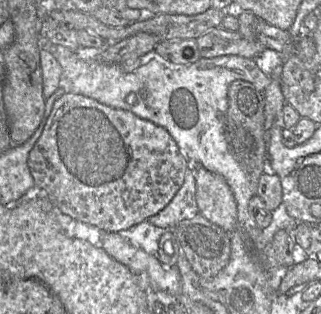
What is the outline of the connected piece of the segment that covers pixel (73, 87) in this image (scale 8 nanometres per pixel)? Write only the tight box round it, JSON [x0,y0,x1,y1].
[42,42,286,283]

